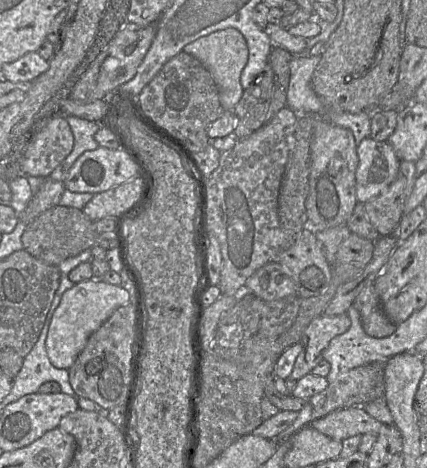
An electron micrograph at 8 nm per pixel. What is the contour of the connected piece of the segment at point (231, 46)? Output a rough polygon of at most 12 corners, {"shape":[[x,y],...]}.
{"shape":[[235,28],[215,31],[183,51],[210,72],[224,111],[243,95],[248,46]]}

